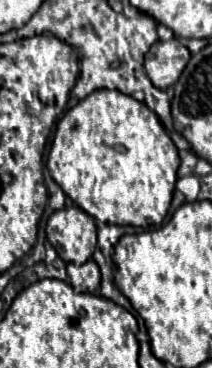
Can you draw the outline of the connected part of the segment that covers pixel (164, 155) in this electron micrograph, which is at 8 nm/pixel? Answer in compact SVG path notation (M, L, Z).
M108 89L94 91L76 107L66 111L56 125L56 135L46 161L52 179L90 217L102 223L132 225L142 229L158 229L162 225L172 201L178 165L178 149L166 135L158 115L134 97Z

